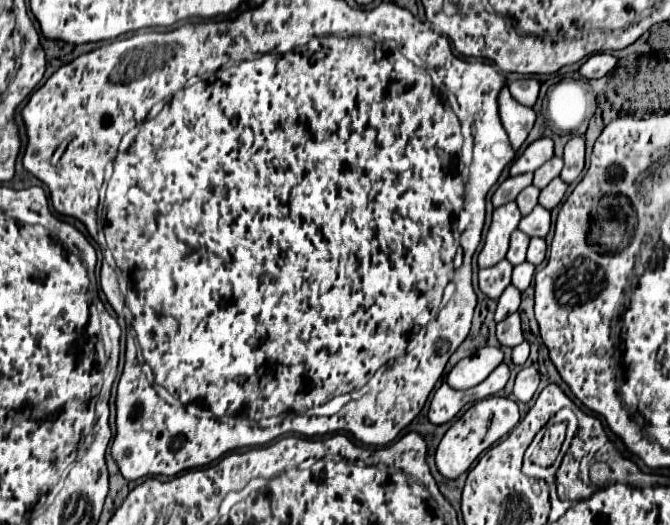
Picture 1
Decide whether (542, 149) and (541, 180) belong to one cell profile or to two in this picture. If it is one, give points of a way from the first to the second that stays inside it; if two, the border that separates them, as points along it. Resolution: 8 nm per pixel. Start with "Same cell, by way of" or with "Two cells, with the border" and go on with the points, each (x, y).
Two cells, with the border (534, 172), (537, 169), (539, 169), (541, 165), (544, 165), (547, 161), (549, 161), (549, 159), (552, 159), (554, 156)

